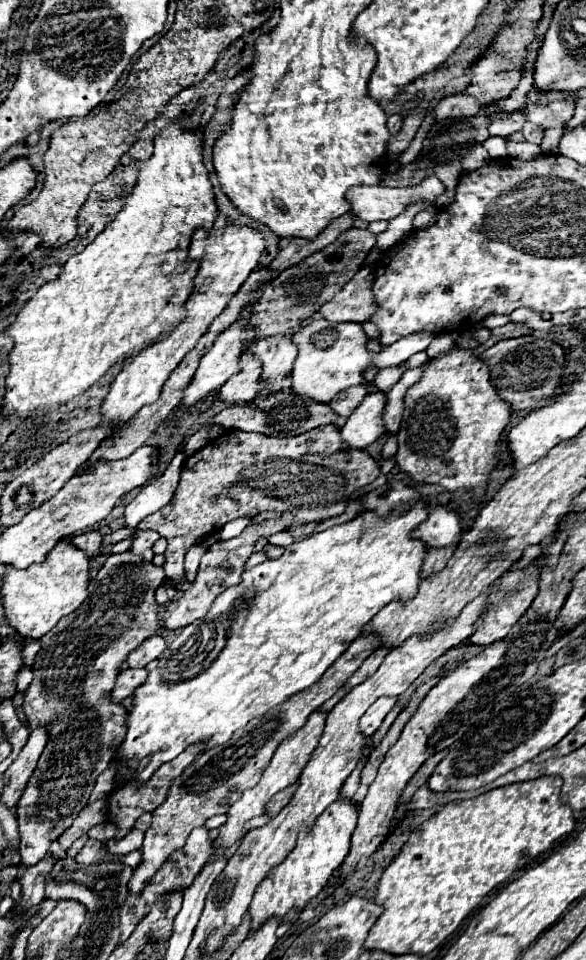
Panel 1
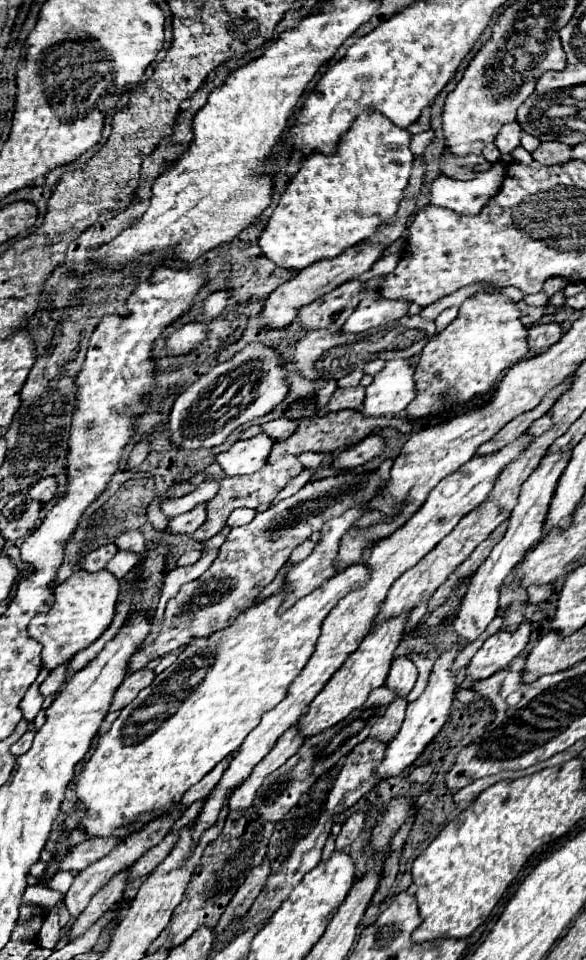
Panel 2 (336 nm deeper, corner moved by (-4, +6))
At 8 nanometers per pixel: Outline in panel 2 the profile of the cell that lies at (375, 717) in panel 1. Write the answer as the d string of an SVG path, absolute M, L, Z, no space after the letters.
M399 656L393 660L389 676L385 680L385 686L391 688L399 698L407 698L407 694L413 690L417 680L417 668L407 656Z

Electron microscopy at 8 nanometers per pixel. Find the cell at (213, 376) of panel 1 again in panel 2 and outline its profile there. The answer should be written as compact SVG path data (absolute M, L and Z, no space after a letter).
M361 246L361 248L349 248L345 252L341 252L335 258L327 258L321 260L313 266L303 268L303 272L297 272L297 276L293 276L291 280L283 282L281 286L277 286L265 300L265 306L259 314L261 320L267 320L267 330L283 330L287 328L293 318L297 316L299 308L305 304L311 304L315 298L331 292L335 286L351 280L351 278L359 278L363 272L367 272L379 258L381 258L381 246Z

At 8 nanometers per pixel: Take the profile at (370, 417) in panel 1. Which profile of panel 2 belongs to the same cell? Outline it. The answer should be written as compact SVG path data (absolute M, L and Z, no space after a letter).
M391 360L367 386L363 416L395 416L401 414L415 398L413 368L407 360Z

